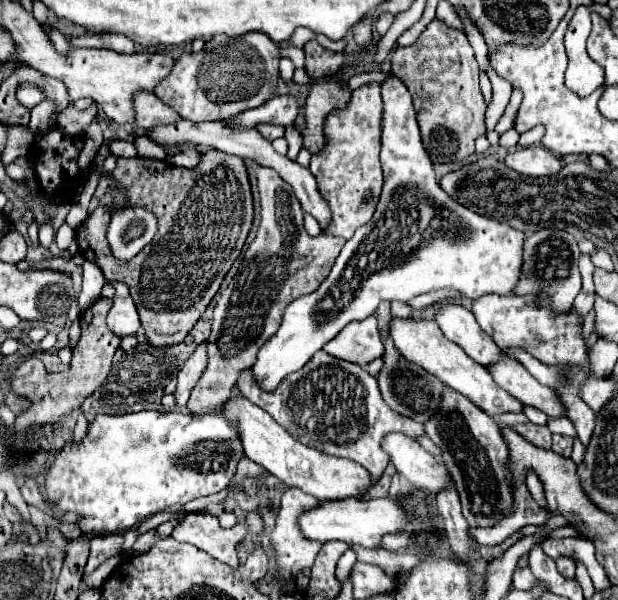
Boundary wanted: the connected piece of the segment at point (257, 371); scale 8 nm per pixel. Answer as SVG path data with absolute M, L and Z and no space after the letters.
M390 75L380 89L384 189L378 207L374 217L346 241L328 279L314 293L286 307L278 333L260 349L252 371L266 391L276 389L288 373L302 369L348 323L374 315L382 301L408 301L436 289L454 289L470 299L486 293L508 295L520 277L522 231L476 215L446 195L422 147L406 85Z

